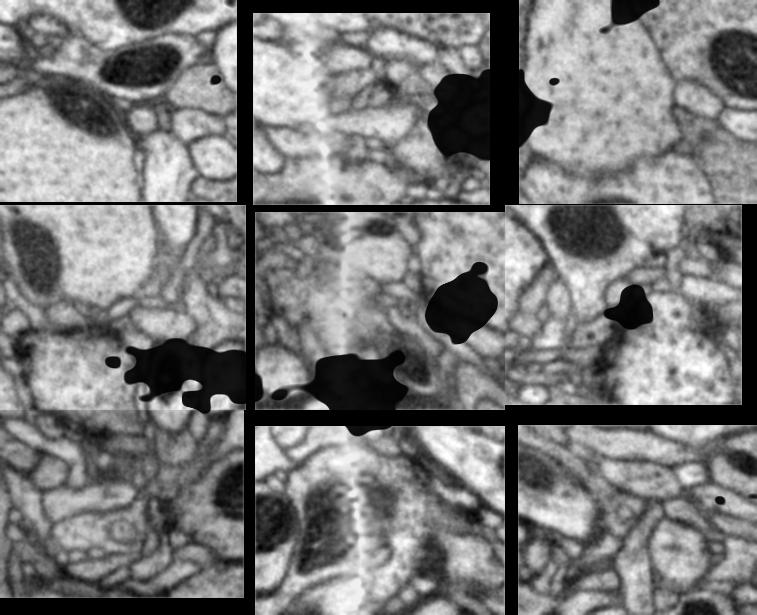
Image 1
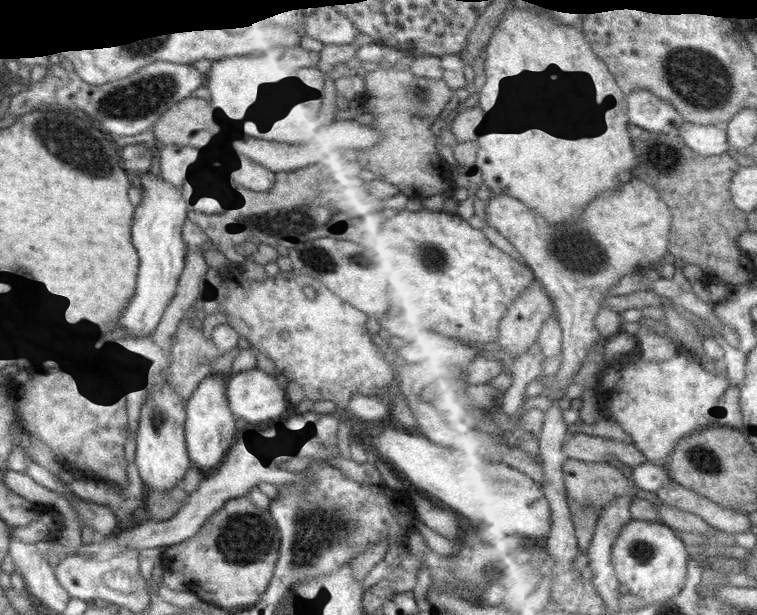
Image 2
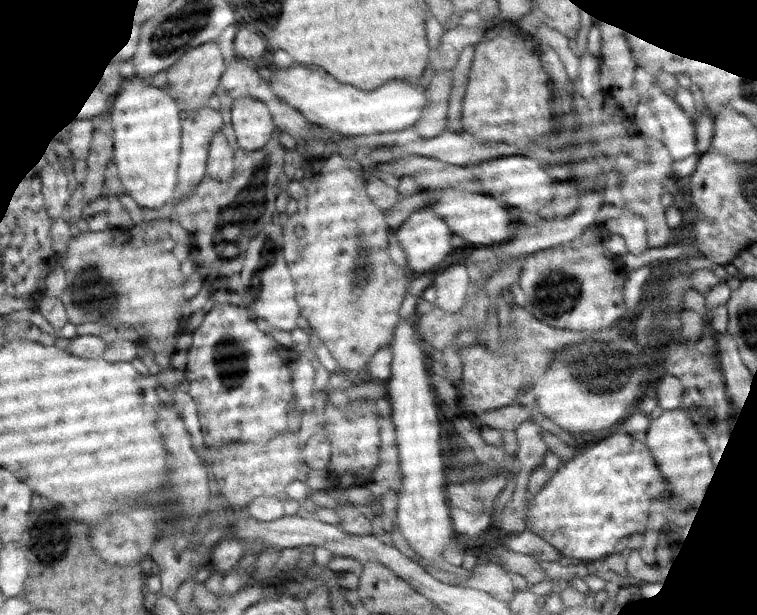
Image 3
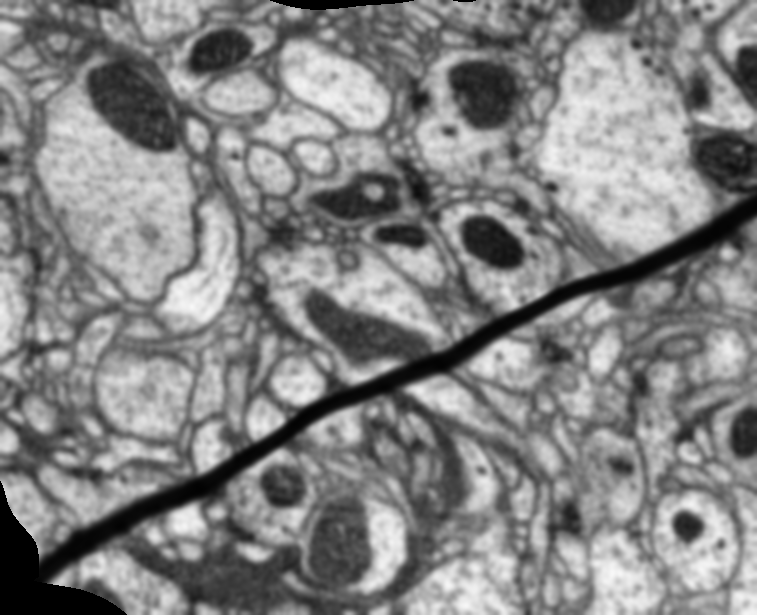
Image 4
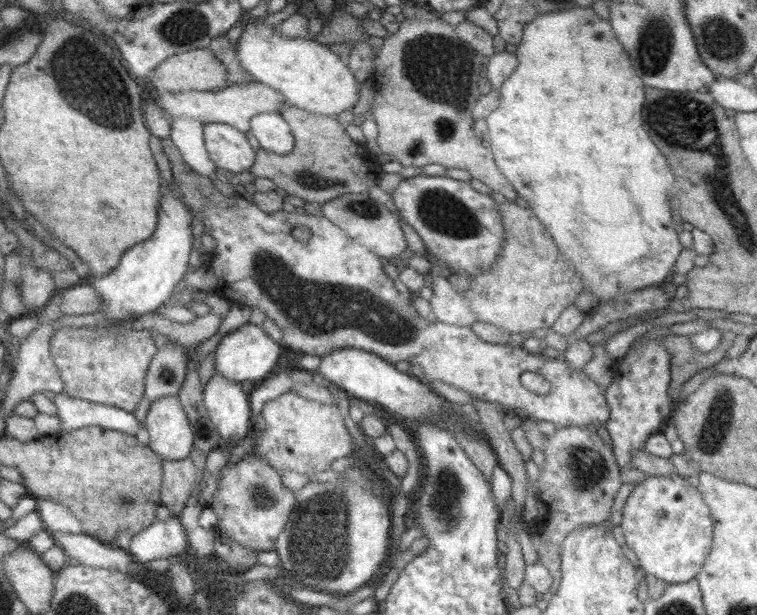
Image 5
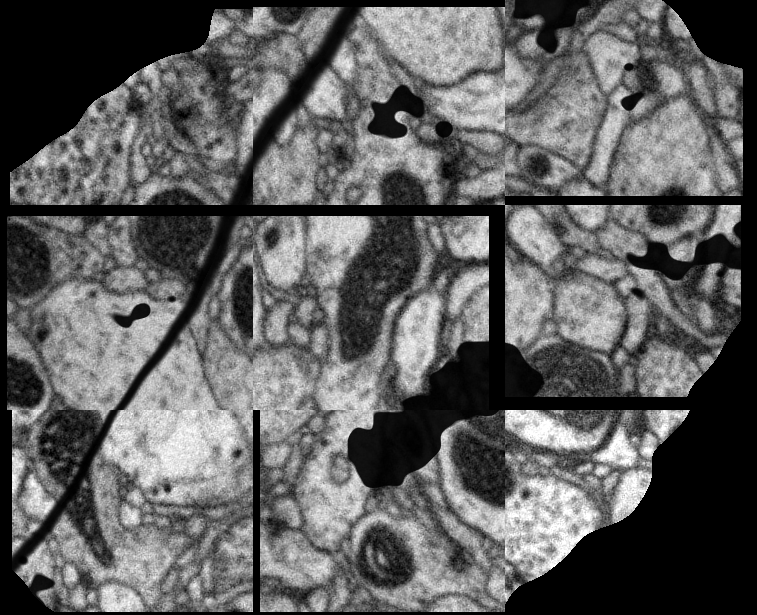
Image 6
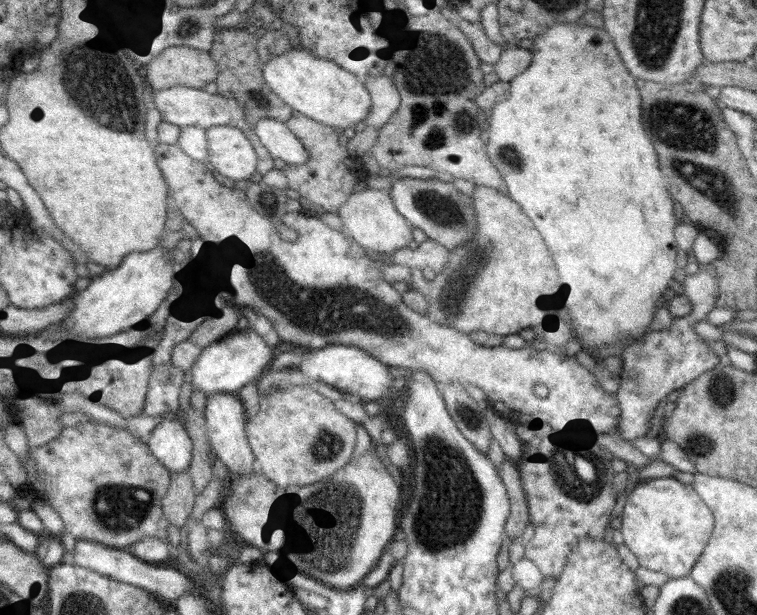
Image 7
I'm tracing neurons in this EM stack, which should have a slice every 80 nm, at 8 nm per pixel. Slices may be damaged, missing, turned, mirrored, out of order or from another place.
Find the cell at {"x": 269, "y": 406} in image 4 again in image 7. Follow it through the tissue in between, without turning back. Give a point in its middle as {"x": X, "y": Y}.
{"x": 224, "y": 416}

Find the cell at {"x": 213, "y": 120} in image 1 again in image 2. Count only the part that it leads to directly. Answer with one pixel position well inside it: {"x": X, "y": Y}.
{"x": 177, "y": 162}

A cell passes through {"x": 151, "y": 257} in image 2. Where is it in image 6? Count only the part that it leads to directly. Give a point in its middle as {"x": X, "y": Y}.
{"x": 502, "y": 101}

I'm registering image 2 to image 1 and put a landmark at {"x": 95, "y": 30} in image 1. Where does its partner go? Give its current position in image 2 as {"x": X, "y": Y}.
{"x": 83, "y": 66}

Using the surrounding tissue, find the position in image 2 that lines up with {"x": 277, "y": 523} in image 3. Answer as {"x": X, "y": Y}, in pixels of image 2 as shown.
{"x": 560, "y": 361}

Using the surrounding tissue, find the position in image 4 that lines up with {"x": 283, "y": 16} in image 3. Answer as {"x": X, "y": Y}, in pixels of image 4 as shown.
{"x": 156, "y": 149}

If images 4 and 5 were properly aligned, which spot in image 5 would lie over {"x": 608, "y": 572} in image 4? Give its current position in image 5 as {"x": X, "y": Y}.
{"x": 581, "y": 563}

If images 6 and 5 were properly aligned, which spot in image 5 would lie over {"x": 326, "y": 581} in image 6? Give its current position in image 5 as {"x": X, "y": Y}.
{"x": 634, "y": 441}

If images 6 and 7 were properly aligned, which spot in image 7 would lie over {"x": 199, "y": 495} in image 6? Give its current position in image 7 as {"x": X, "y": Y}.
{"x": 644, "y": 288}

